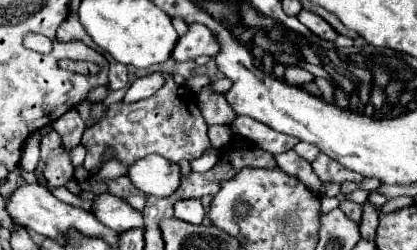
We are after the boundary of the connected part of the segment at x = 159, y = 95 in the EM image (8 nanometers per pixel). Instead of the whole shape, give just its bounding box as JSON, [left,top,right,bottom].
[82,75,210,175]

